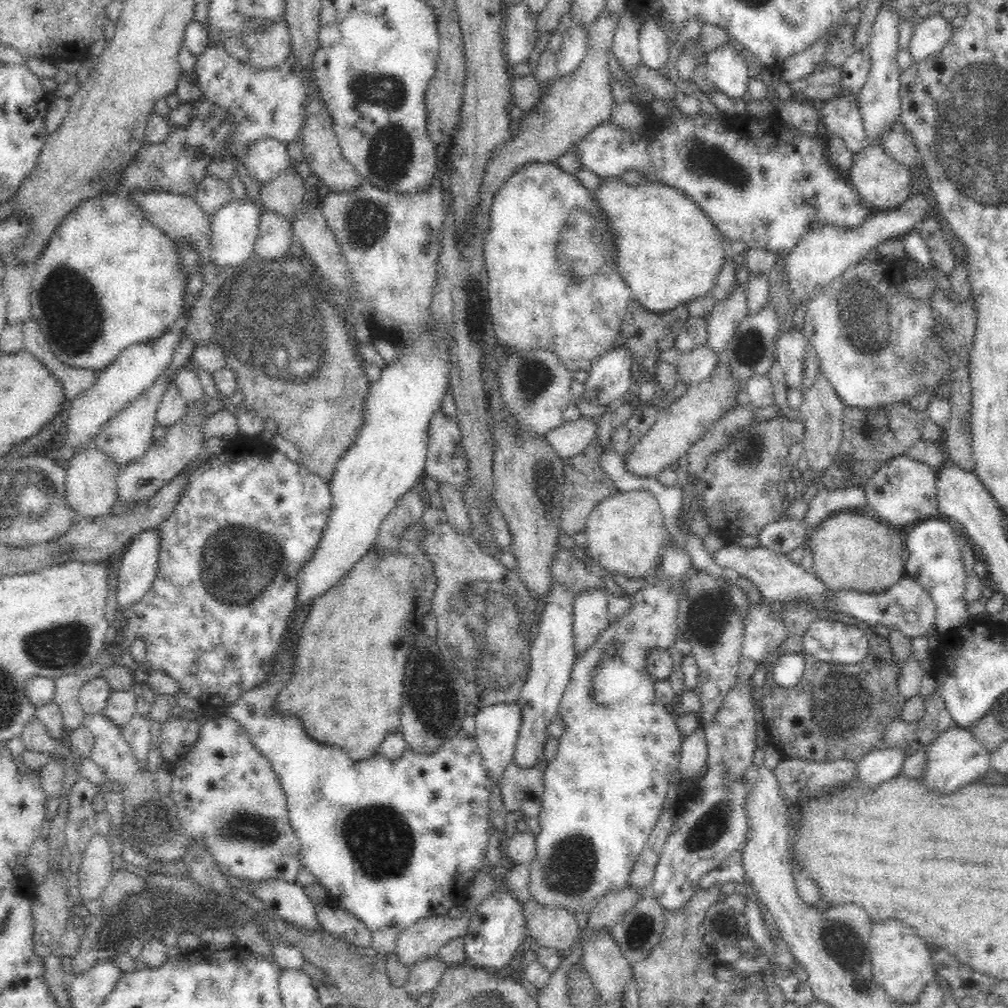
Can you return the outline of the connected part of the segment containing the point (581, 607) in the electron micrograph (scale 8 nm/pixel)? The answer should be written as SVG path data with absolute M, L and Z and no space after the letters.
M592 590L580 594L574 600L574 614L572 614L572 632L574 632L574 652L576 656L590 650L596 638L608 628L608 592Z

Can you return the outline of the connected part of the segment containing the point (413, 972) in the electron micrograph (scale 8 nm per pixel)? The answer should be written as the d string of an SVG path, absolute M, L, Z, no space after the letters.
M430 958L430 960L420 960L416 964L410 966L410 974L406 984L402 986L404 992L410 998L420 998L422 994L434 990L442 978L442 974L446 972L450 964L442 962L440 958Z

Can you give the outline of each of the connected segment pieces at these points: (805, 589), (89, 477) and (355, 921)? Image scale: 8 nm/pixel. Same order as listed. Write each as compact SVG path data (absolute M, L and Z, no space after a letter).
M734 544L722 546L722 550L714 556L714 562L754 582L754 586L760 590L766 602L790 602L794 598L802 598L802 600L812 600L816 606L822 606L832 592L814 572L806 572L802 564L794 564L790 562L788 556L776 554L768 548L736 548Z
M96 446L86 448L82 454L76 454L66 470L66 502L78 514L74 526L84 520L102 518L110 514L112 506L118 502L118 462Z
M332 900L326 906L316 906L316 916L320 920L320 926L344 942L350 942L354 946L372 946L372 934L362 922L362 918L356 918L350 910L334 904Z

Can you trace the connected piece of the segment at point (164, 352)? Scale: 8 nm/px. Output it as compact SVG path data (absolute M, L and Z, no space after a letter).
M182 330L174 332L174 334L164 332L160 338L154 338L150 342L128 346L126 350L122 350L122 354L116 362L98 370L98 376L96 376L92 388L86 390L82 396L70 400L66 432L62 438L64 444L74 450L84 448L86 442L98 434L102 424L110 422L110 418L114 418L120 410L124 410L130 402L134 402L144 390L148 390L156 382L156 378L162 374L162 370L172 362L172 354L178 348L180 338L184 338L184 336L186 334Z

